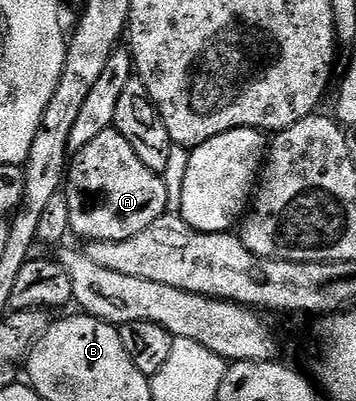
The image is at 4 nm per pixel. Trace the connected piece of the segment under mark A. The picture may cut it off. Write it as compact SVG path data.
M117 129L102 131L102 135L80 149L67 166L69 230L84 237L85 242L121 241L146 231L146 227L169 212L170 185L164 180L161 174L150 171L150 167L134 155L130 143L122 139Z

